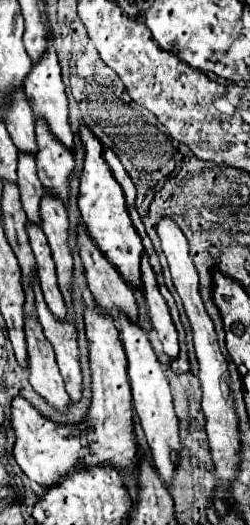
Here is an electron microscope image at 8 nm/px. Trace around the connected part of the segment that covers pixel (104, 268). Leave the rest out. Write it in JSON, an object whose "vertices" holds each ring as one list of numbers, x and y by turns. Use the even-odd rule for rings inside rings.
{"vertices":[[79,224,77,228,77,248,85,266,85,276,89,290,99,304,99,308,107,314,117,314,123,310,133,320,137,318,137,306,135,296,129,284,123,280,119,270,105,258,105,254,99,250,95,240,89,236,87,226]]}

